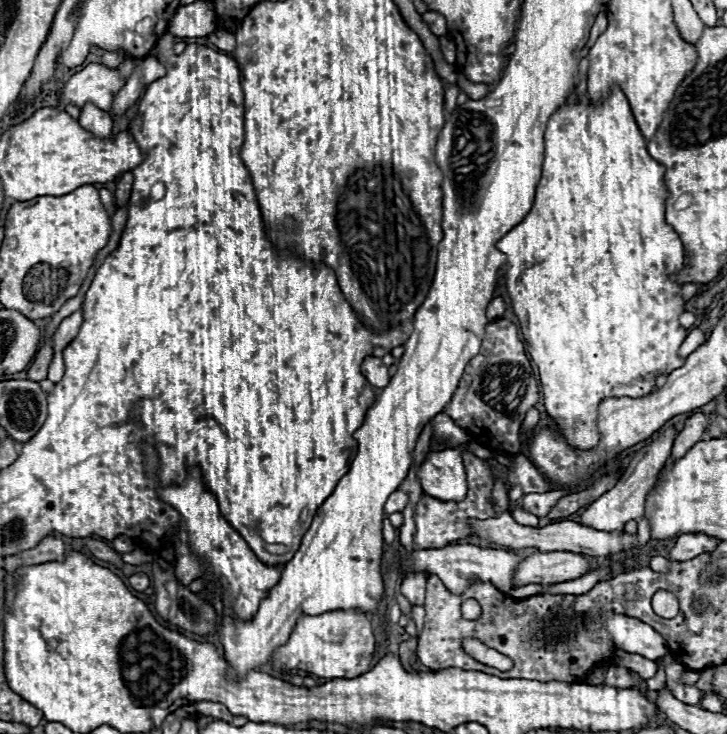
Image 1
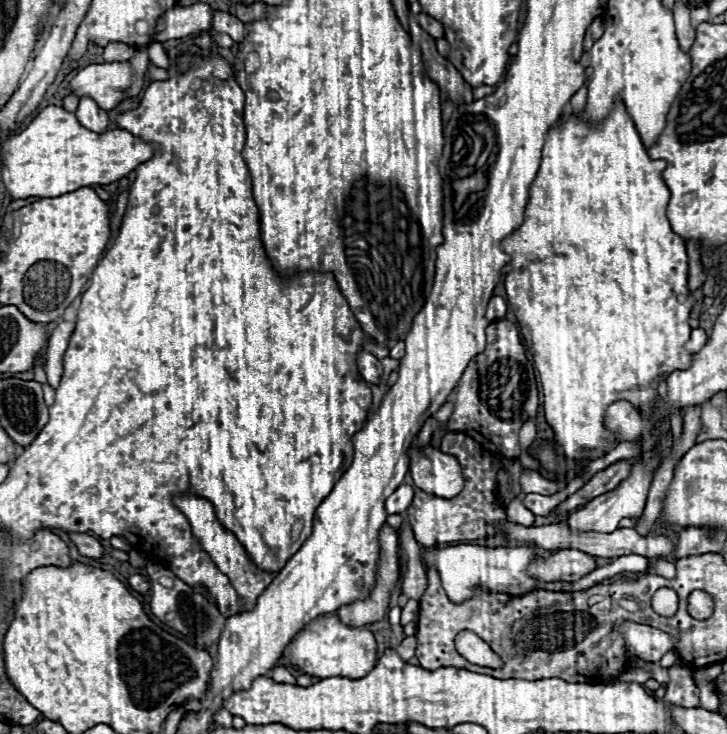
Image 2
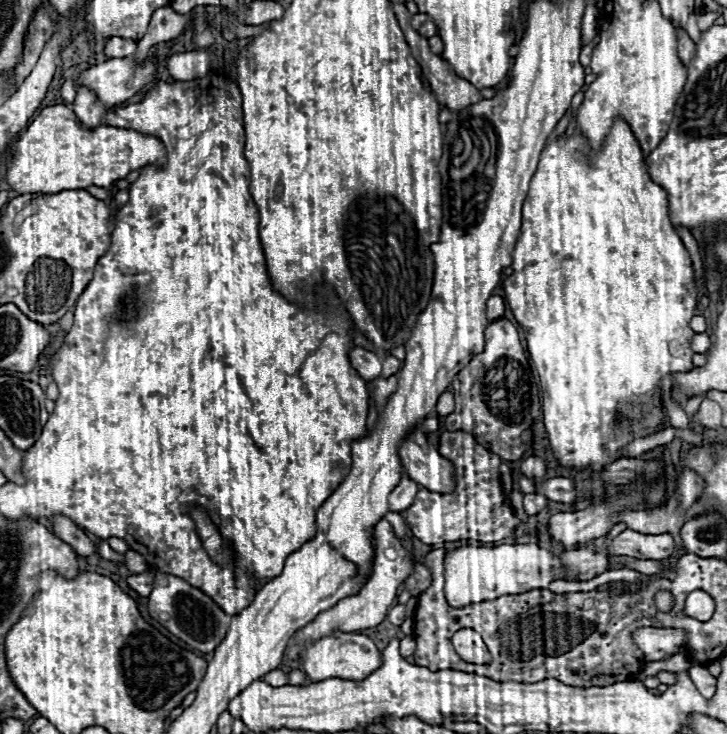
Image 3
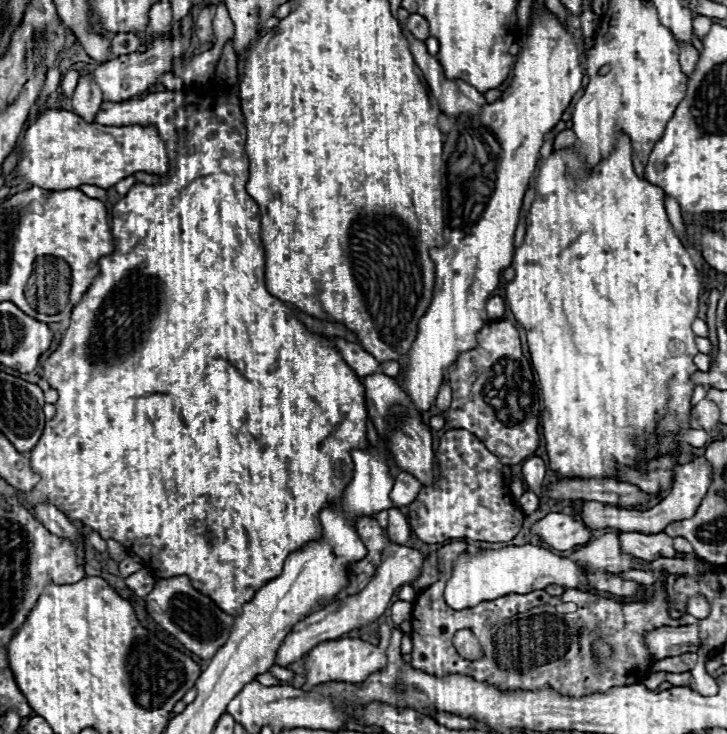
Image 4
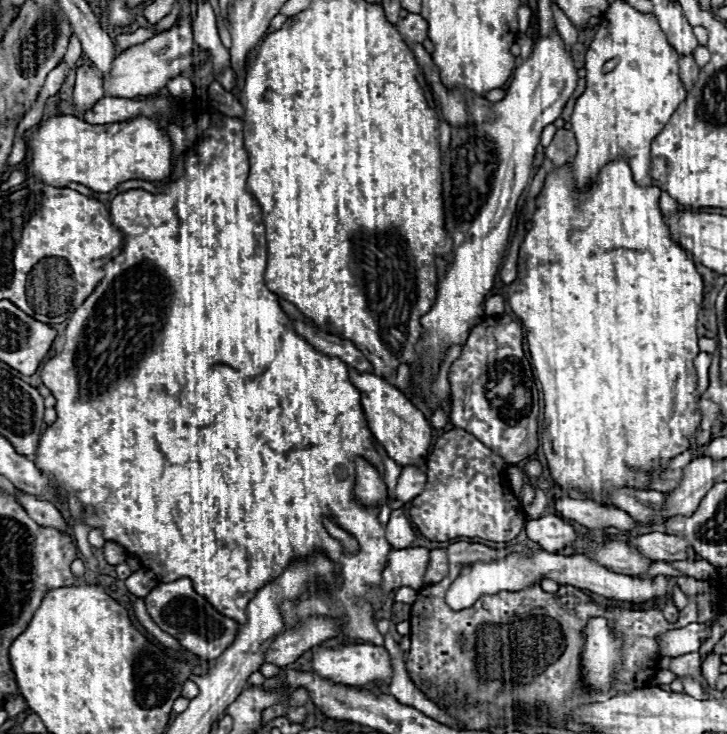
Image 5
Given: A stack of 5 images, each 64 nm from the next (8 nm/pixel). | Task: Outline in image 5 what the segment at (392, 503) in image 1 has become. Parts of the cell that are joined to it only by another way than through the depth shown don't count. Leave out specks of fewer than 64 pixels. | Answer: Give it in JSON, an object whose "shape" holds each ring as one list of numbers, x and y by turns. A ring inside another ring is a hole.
{"shape":[[402,468,402,474,400,474,398,484,394,488,394,498,406,504,422,492,424,484,426,484,424,470,420,470,420,468]]}

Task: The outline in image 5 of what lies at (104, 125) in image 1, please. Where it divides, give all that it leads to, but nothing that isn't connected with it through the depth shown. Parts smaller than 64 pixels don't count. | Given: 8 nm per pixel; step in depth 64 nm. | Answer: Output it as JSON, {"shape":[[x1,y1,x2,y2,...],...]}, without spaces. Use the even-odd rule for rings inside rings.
{"shape":[[90,66,76,68,76,86,74,86,74,106,80,114,94,108,94,104,104,96,102,78]]}

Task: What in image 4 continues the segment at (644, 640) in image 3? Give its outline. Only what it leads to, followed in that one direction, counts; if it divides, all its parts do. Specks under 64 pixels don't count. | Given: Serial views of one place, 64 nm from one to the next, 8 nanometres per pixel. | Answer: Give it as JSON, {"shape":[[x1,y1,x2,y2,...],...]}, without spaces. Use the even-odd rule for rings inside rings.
{"shape":[[680,626,680,628,656,628,644,634,644,642,654,660,680,656,686,652,698,650,698,628]]}

